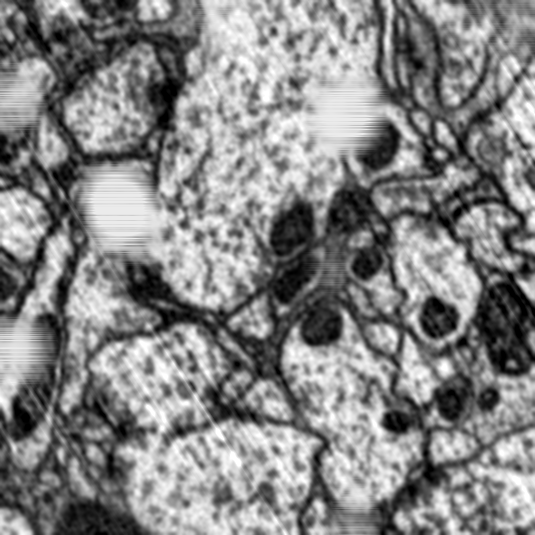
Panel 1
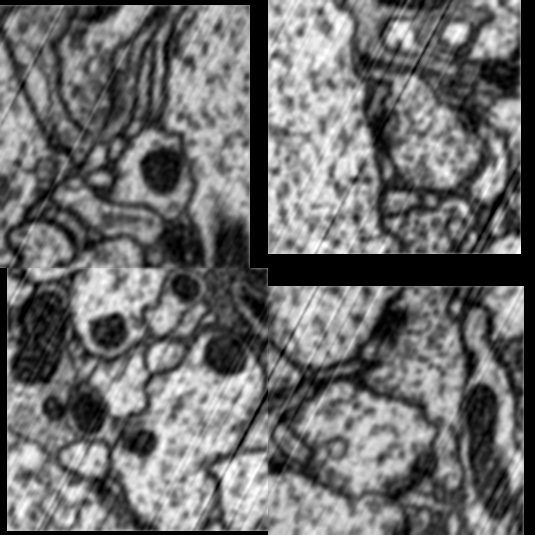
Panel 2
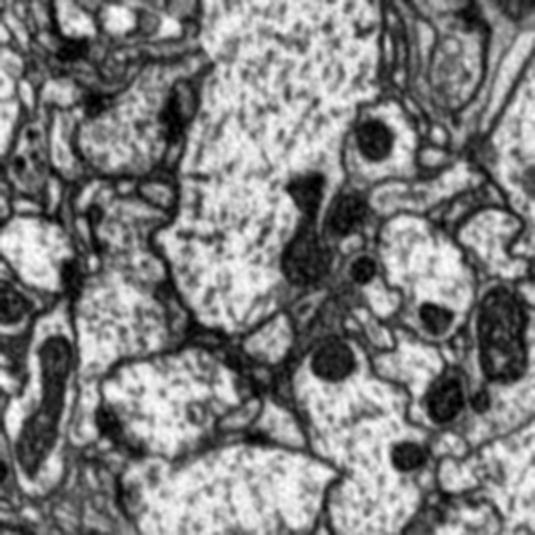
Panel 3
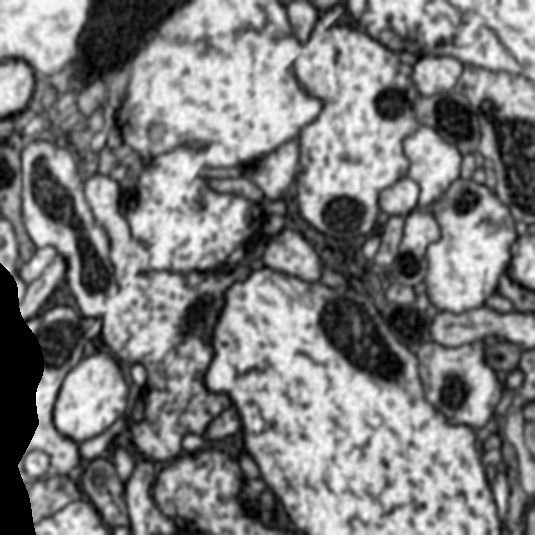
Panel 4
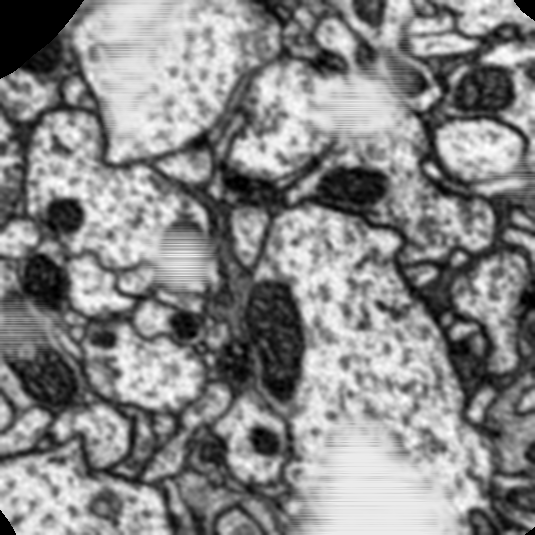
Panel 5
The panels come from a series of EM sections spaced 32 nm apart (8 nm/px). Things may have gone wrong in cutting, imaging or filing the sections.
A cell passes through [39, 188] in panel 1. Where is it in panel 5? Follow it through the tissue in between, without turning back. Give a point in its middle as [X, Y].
[518, 219]

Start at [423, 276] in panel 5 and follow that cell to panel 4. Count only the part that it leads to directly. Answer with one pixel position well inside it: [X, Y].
[227, 423]

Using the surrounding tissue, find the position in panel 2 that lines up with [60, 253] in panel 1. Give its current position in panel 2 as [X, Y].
[473, 324]

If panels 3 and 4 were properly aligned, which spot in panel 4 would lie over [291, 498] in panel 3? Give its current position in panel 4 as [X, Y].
[267, 96]

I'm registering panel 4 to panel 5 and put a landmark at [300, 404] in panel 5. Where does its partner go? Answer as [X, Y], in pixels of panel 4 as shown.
[403, 402]

